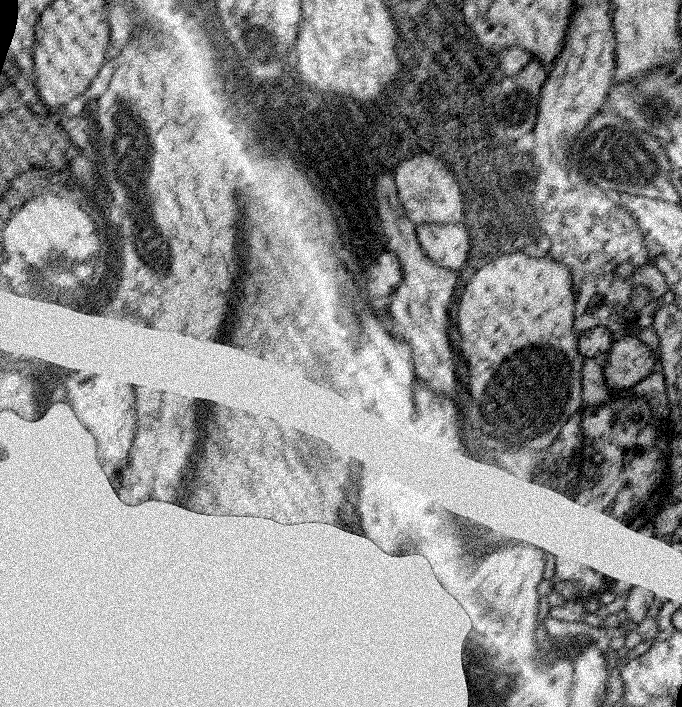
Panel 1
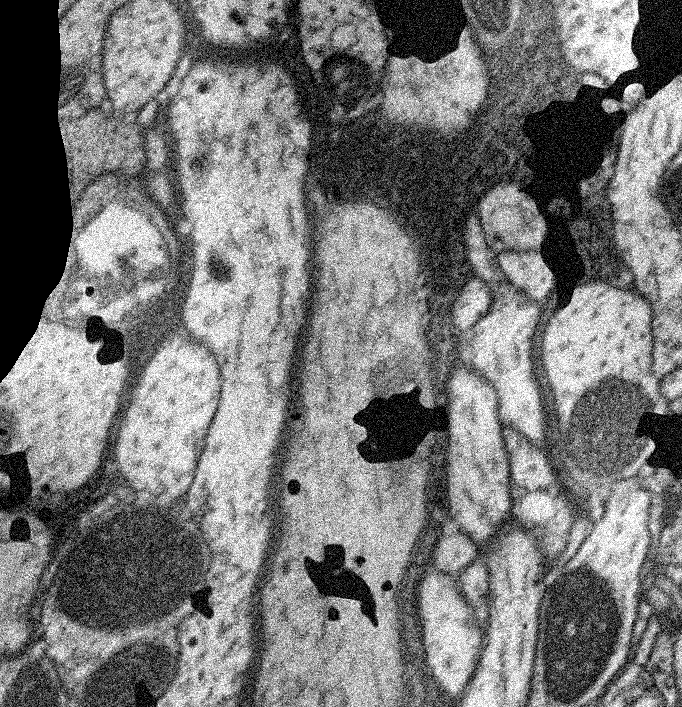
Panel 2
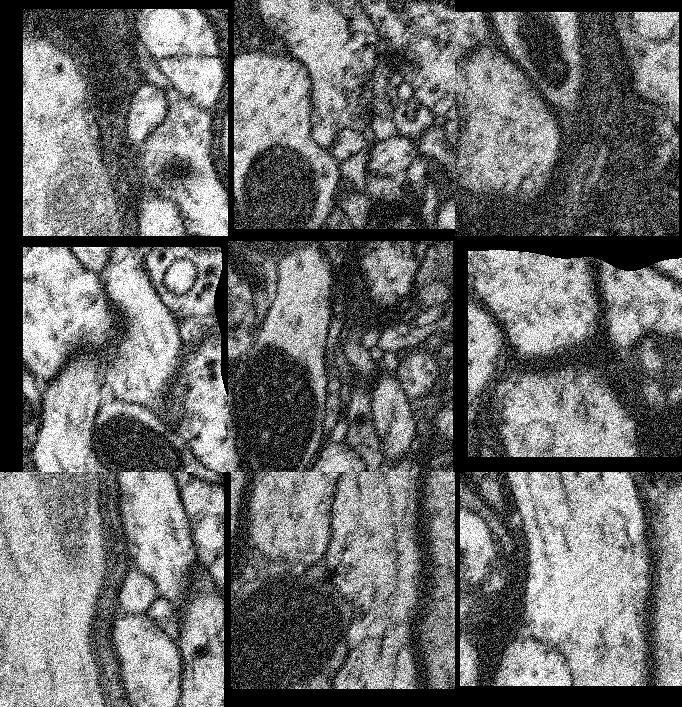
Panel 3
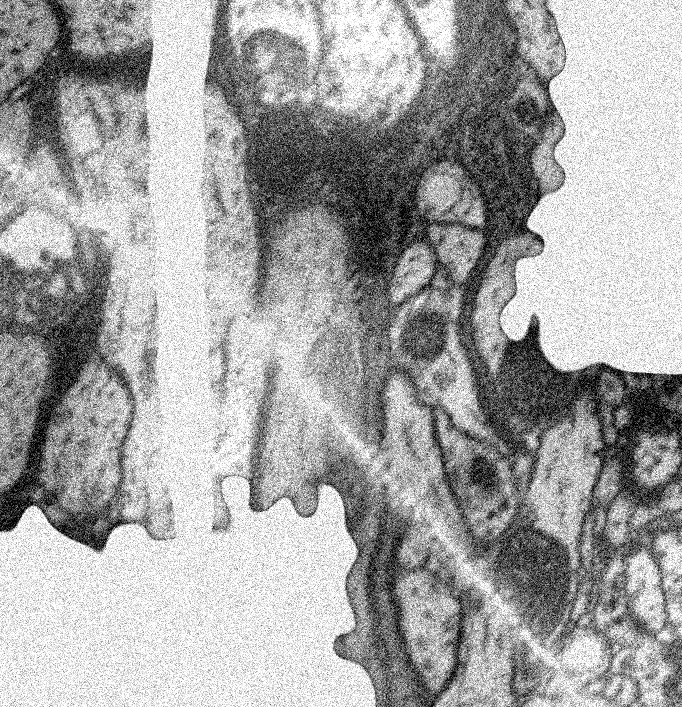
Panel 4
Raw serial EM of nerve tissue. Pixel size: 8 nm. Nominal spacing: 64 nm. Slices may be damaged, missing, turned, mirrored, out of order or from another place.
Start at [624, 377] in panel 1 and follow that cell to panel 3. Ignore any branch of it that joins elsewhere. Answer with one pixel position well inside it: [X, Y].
[387, 157]

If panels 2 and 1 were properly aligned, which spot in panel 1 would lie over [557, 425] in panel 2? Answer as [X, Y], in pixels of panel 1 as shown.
[474, 392]

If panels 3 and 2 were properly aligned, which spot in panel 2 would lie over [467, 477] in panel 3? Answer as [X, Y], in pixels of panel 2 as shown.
[146, 177]

